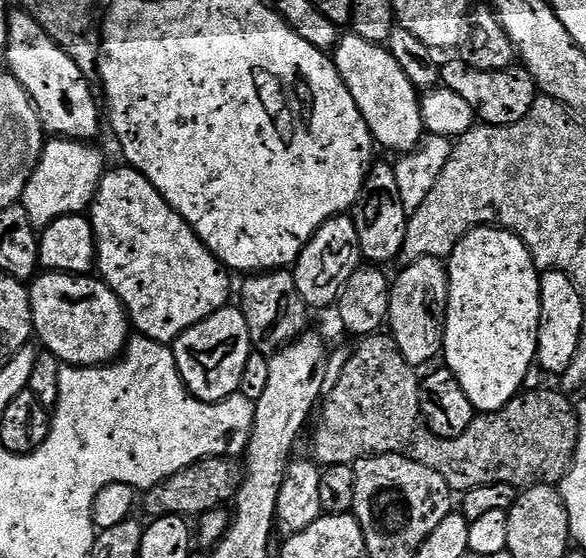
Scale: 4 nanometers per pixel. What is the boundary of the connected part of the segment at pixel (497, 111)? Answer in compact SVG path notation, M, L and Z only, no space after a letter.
M451 58L446 65L441 65L440 84L441 87L452 90L452 94L458 94L460 98L464 98L464 102L472 106L475 117L483 125L496 128L523 120L540 95L532 74L525 66L499 68L489 72L488 70L476 70L457 58Z

